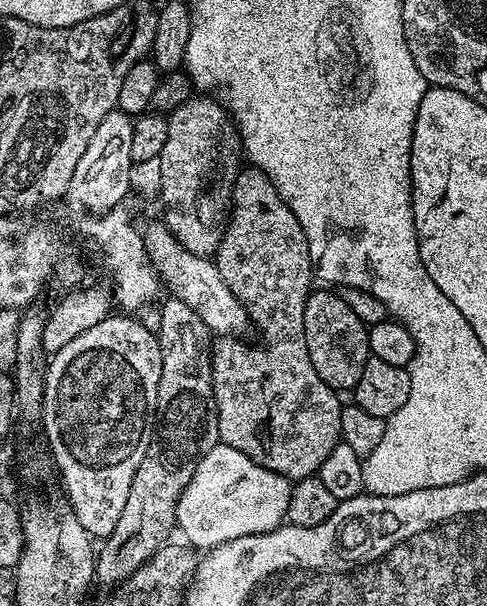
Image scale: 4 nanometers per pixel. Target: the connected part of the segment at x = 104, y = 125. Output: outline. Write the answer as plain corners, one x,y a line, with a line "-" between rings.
115,108
98,123
98,127
86,143
86,151
82,159
78,159
78,167
74,167
74,175
70,179
67,200
72,200
77,205
77,210
87,211
92,215
107,213
109,209
117,208
120,201
129,195
132,185
130,183
130,169
133,164
130,155
132,142
133,118
126,116
121,109

